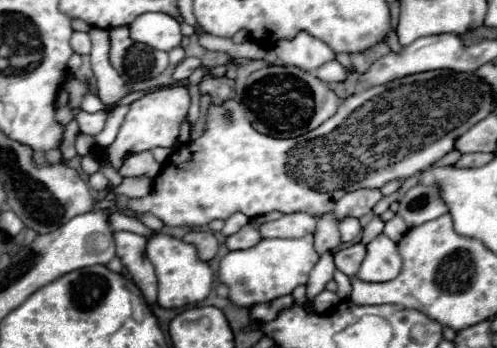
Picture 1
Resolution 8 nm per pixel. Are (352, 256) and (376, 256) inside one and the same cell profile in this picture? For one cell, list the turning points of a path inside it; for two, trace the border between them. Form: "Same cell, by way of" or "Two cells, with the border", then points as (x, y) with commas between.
Two cells, with the border (356, 276), (356, 274), (359, 272), (361, 263), (365, 260), (366, 246)

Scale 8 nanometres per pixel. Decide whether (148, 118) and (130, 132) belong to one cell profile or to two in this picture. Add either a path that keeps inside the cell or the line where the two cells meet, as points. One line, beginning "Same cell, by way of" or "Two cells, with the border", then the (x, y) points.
Same cell, by way of (140, 128)

